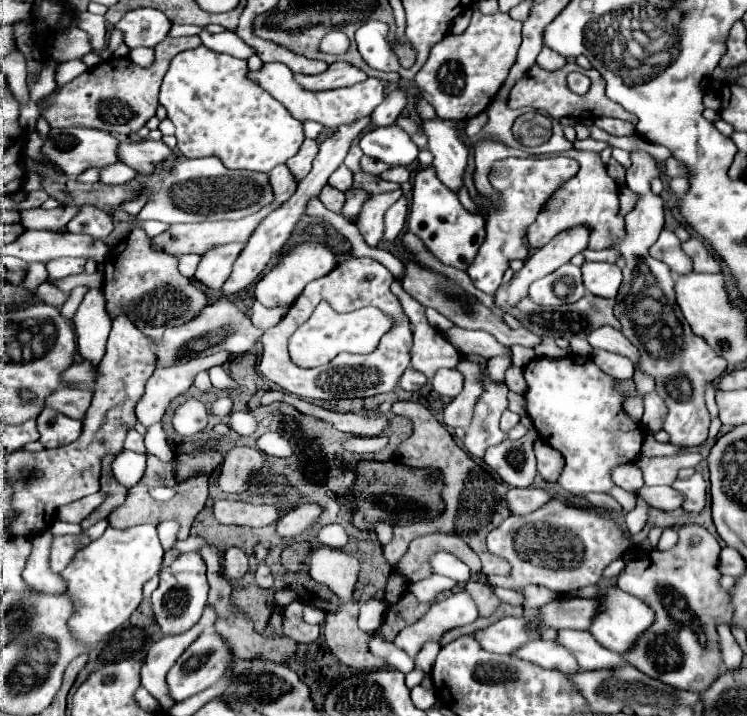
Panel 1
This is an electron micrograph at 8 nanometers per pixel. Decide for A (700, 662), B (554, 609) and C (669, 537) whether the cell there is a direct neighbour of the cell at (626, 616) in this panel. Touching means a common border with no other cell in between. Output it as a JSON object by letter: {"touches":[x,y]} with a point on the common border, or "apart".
{"A":{"touches":[646,605]},"B":{"touches":[595,617]},"C":"apart"}

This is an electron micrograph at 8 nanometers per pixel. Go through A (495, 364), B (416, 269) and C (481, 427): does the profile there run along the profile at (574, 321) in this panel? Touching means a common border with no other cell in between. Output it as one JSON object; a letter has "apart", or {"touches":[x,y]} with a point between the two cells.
{"A":"apart","B":{"touches":[531,331]},"C":"apart"}

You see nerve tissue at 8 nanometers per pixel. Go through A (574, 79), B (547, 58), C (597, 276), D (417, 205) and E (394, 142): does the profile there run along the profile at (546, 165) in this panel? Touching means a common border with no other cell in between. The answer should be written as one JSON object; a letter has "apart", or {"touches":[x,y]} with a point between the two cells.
{"A":"apart","B":"apart","C":"apart","D":{"touches":[480,246]},"E":"apart"}

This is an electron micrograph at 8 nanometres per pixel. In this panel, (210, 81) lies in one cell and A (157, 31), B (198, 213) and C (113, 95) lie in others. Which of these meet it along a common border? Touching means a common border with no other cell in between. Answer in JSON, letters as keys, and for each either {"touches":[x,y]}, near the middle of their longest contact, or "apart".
{"A":"apart","B":{"touches":[224,164]},"C":{"touches":[169,67]}}

